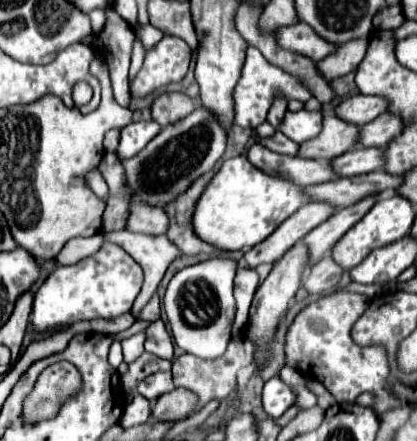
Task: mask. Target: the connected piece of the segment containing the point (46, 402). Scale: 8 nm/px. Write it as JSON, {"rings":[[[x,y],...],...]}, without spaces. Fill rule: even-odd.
{"rings":[[[60,361],[46,367],[34,383],[34,391],[30,391],[22,405],[22,419],[26,419],[26,423],[54,419],[54,415],[58,415],[58,407],[62,407],[70,395],[78,395],[80,387],[82,379],[72,363]]]}

